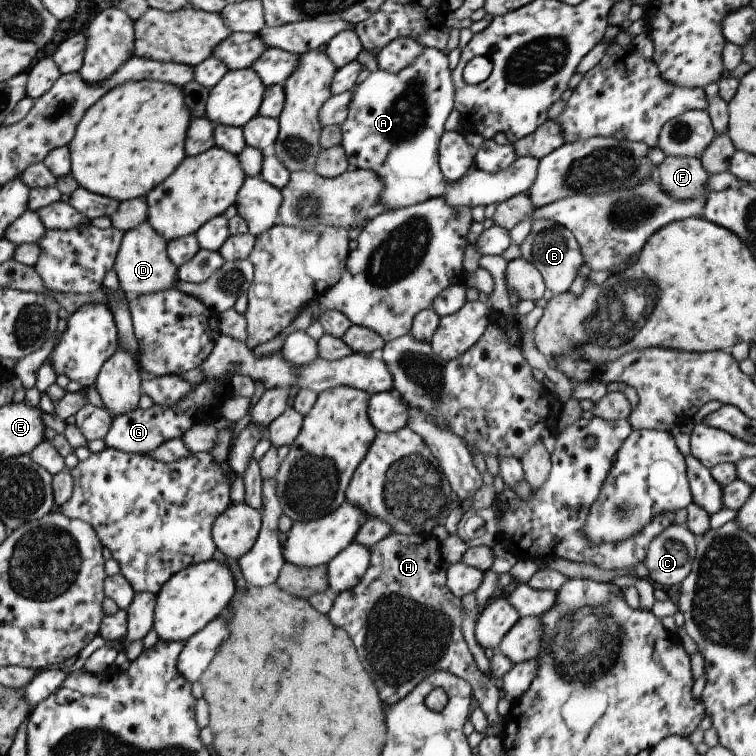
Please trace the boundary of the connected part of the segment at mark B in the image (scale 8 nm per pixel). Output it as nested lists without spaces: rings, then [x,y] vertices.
[[[539,219],[531,222],[531,231],[519,245],[520,257],[531,263],[539,274],[540,283],[548,288],[553,295],[564,293],[569,284],[579,276],[579,266],[584,264],[575,237],[568,228],[550,220]]]

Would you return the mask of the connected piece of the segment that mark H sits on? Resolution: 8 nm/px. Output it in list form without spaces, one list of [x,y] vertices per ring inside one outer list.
[[[389,533],[379,539],[368,547],[368,567],[364,570],[361,580],[350,589],[337,593],[326,615],[332,624],[343,628],[351,636],[361,666],[367,676],[371,676],[381,700],[393,704],[411,692],[414,686],[434,670],[449,671],[470,684],[474,706],[483,711],[489,726],[497,726],[500,716],[496,706],[501,697],[501,690],[498,684],[483,675],[475,666],[475,660],[466,647],[460,624],[463,613],[468,614],[461,608],[461,599],[445,584],[447,564],[440,555],[439,547],[439,541],[432,534],[405,536]]]

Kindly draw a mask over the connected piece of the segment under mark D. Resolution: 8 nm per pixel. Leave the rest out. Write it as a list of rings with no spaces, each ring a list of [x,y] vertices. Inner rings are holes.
[[[147,221],[124,232],[112,269],[120,284],[119,289],[129,298],[171,289],[176,281],[176,266],[168,259],[166,240]]]

